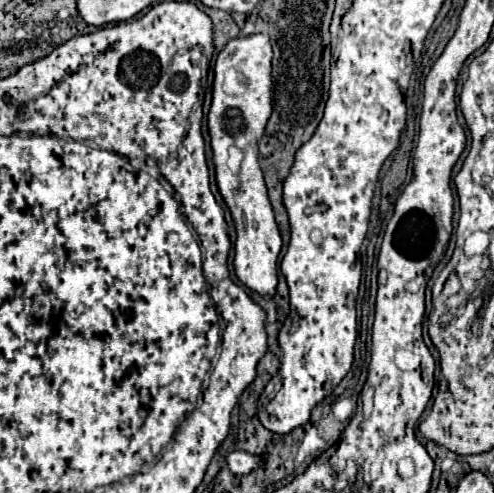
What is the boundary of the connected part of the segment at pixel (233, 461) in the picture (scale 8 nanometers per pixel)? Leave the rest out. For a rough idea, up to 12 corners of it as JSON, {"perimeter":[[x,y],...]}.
{"perimeter":[[235,450],[227,456],[233,474],[249,474],[261,462],[259,456]]}

